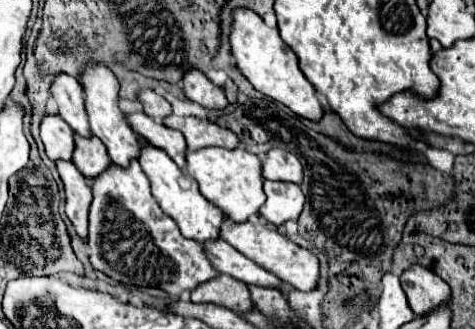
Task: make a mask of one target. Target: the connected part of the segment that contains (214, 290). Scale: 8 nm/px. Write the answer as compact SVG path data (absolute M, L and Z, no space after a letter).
M219 275L215 277L215 281L205 281L203 285L197 285L191 291L191 301L223 305L227 309L233 309L235 313L243 313L253 307L247 285L227 275Z

